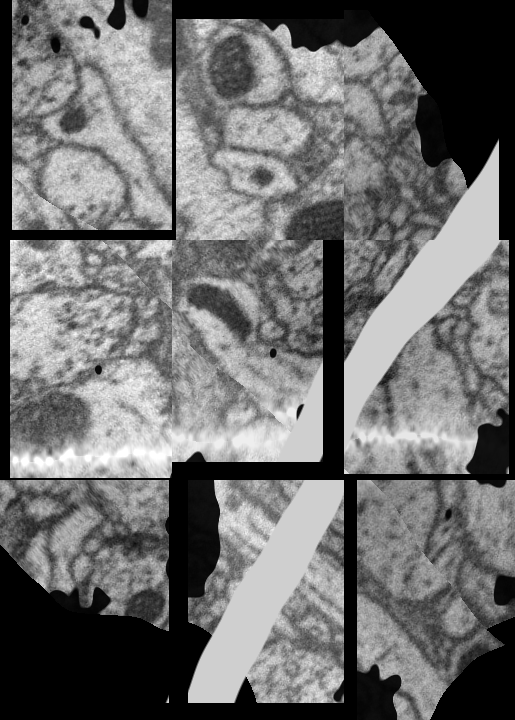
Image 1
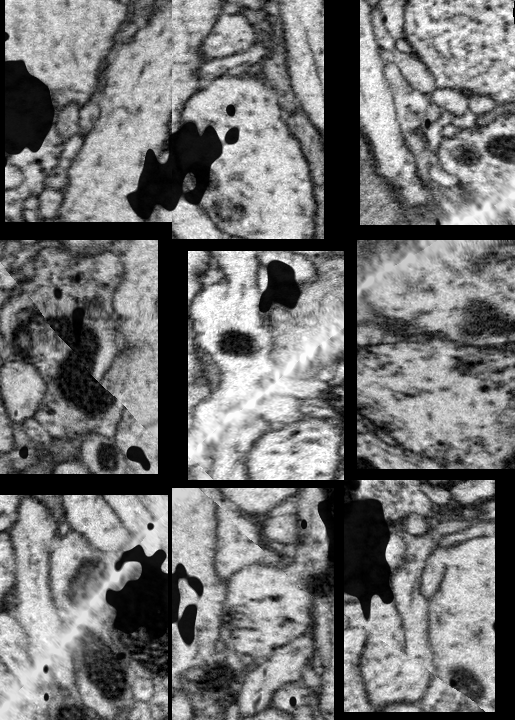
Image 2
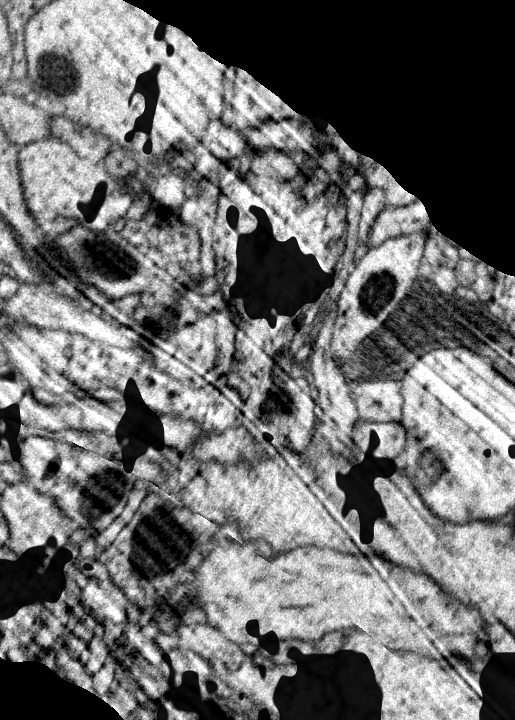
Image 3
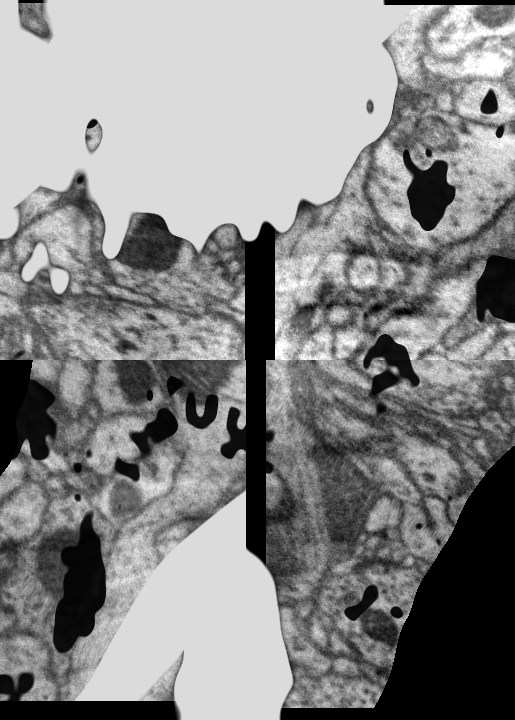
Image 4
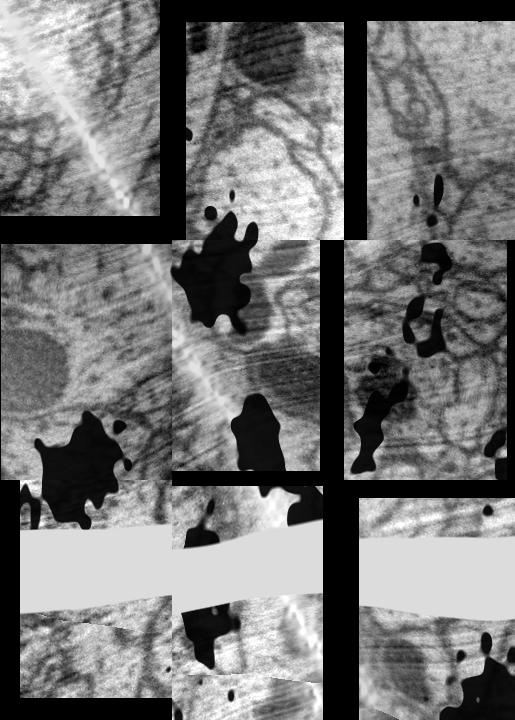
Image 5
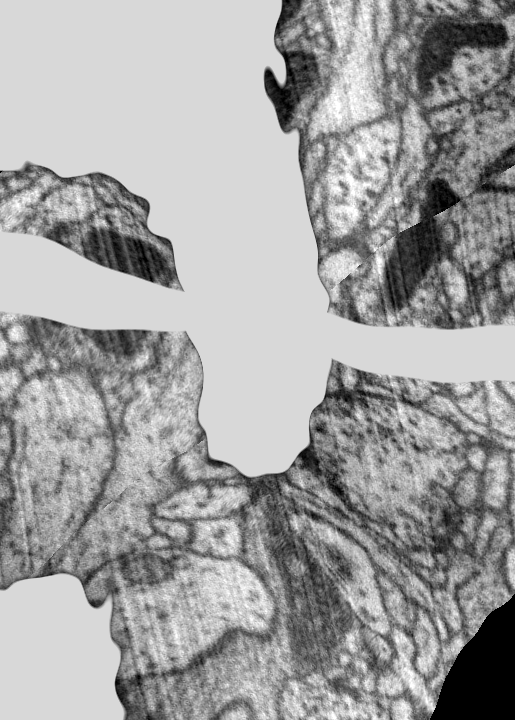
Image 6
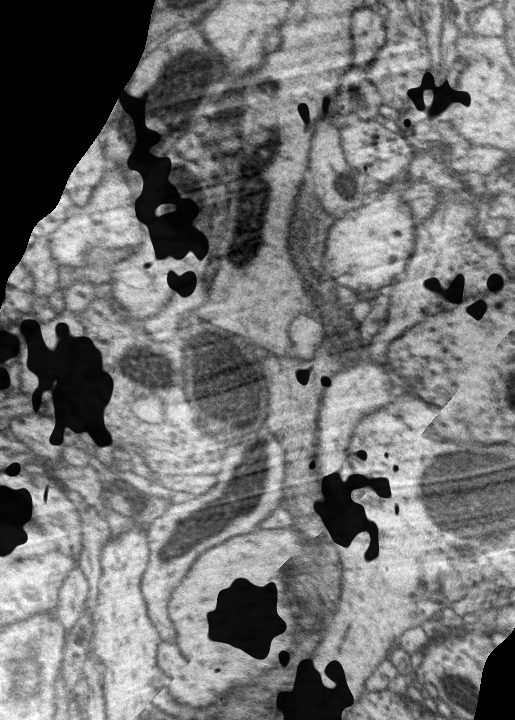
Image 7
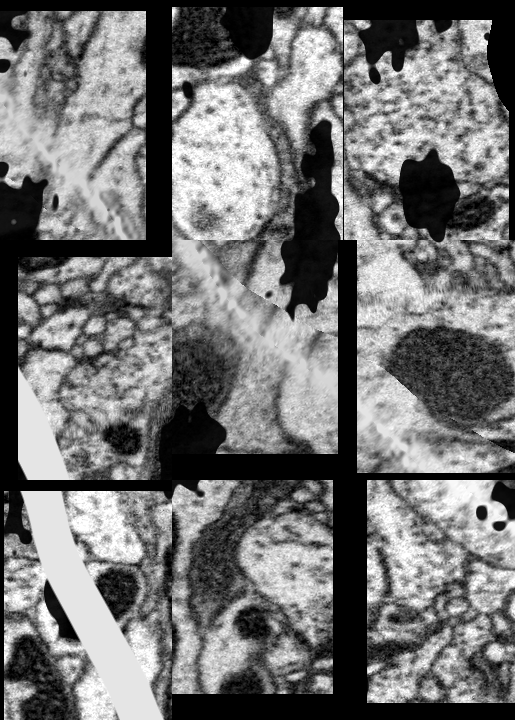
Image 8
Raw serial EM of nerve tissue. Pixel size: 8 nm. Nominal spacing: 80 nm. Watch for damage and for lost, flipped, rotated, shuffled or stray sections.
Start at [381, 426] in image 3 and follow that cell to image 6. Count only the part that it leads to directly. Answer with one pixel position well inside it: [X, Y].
[178, 530]

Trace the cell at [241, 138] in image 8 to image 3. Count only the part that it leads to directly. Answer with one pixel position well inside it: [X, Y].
[476, 443]

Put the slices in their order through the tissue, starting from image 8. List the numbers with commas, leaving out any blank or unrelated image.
8, 7, 5, 1, 2, 4, 6, 3

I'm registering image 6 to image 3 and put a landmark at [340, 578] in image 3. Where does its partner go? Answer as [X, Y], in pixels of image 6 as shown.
[83, 468]

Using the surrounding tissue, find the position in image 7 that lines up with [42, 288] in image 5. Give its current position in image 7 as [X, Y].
[430, 561]

